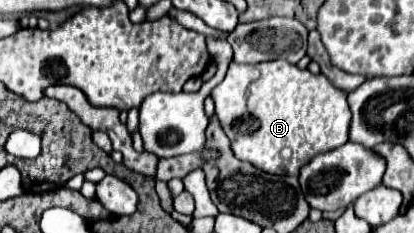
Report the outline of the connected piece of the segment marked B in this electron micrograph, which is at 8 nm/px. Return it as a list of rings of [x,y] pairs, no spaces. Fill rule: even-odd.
[[[277,59],[257,65],[241,65],[233,61],[225,79],[211,91],[211,97],[215,101],[215,113],[231,141],[235,157],[249,161],[265,173],[297,175],[299,169],[317,153],[325,153],[349,141],[351,111],[347,105],[347,91],[331,85],[331,81],[323,73],[313,75],[311,71],[299,69],[289,61]],[[283,151],[287,151],[289,155],[285,157]]]

